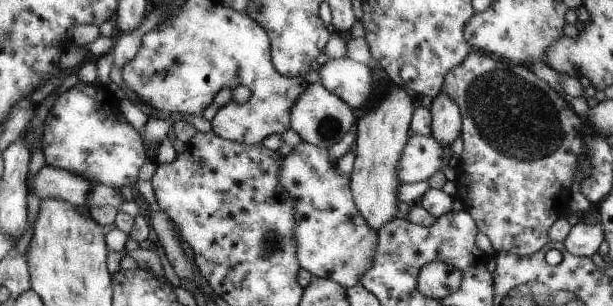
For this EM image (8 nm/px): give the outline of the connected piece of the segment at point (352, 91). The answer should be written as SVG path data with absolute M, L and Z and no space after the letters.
M347 56L328 59L319 69L319 75L320 83L359 110L372 94L372 74L368 66Z

